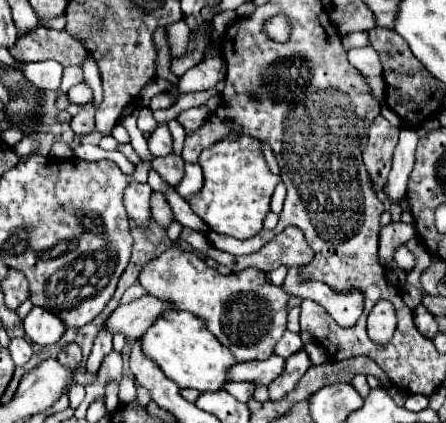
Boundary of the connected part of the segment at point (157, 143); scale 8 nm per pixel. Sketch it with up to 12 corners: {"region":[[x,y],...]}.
{"region":[[159,123],[147,141],[153,157],[169,155],[173,137]]}

